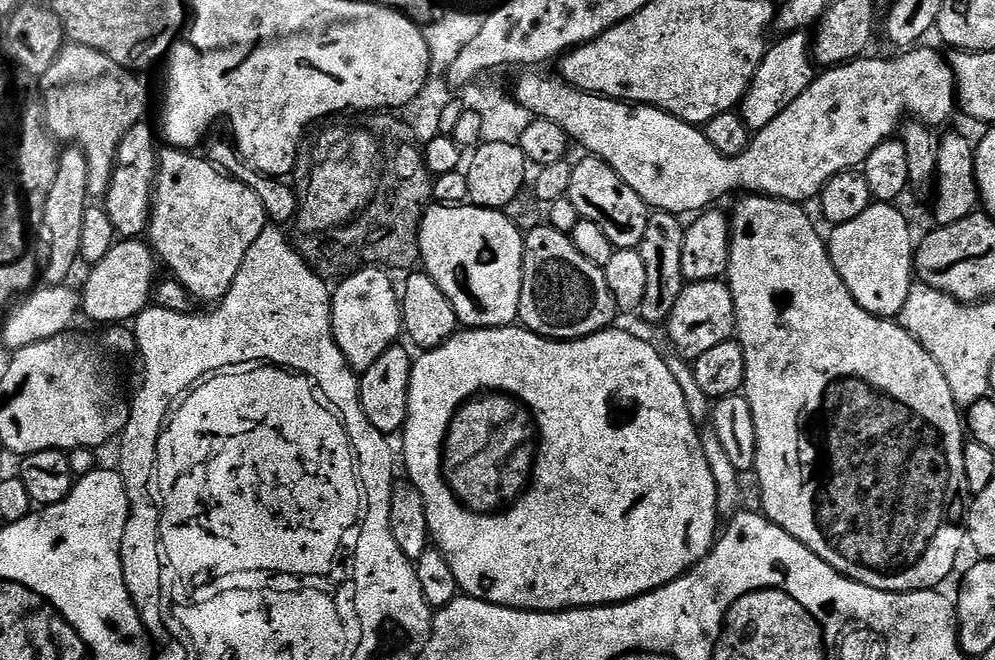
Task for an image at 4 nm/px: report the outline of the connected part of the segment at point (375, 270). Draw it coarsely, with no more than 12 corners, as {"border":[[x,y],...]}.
{"border":[[379,266],[332,292],[332,333],[357,374],[402,336],[400,296]]}

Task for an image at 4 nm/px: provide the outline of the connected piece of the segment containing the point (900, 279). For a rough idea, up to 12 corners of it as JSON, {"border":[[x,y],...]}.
{"border":[[892,202],[835,225],[828,253],[854,302],[899,317],[914,240]]}

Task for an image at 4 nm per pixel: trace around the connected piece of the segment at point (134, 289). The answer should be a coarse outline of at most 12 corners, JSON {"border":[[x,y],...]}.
{"border":[[120,238],[87,269],[83,315],[100,326],[147,308],[158,261],[140,238]]}

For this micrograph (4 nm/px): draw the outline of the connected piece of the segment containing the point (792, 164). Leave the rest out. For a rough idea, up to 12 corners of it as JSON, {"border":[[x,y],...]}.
{"border":[[917,46],[821,71],[737,156],[660,108],[524,70],[514,99],[649,209],[805,202],[958,108]]}

